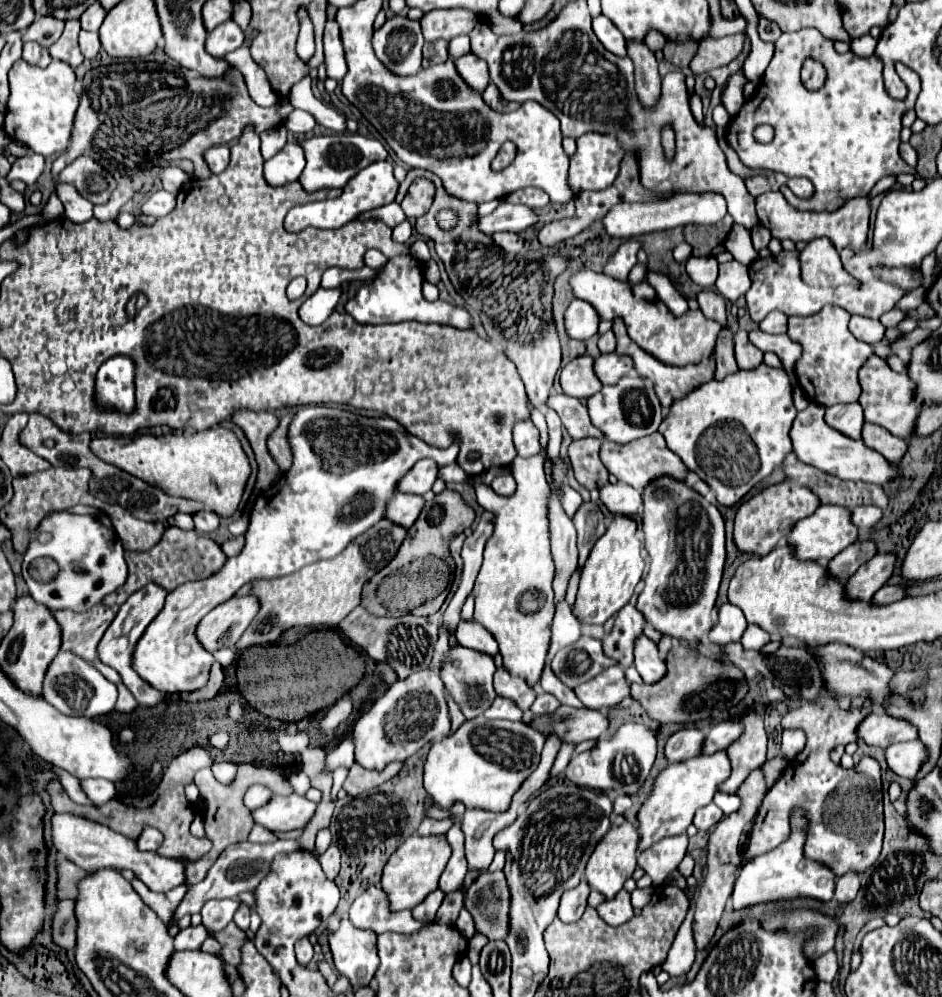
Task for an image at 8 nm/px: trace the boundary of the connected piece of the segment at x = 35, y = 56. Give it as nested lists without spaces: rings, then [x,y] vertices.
[[[25,42],[23,44],[23,60],[29,62],[29,64],[45,68],[45,66],[49,66],[51,56],[49,56],[49,50],[39,46],[37,42]]]

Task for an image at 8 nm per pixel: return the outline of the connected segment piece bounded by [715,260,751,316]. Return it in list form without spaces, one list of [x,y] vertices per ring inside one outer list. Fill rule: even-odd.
[[[731,260],[731,262],[725,262],[725,264],[719,264],[719,276],[717,276],[717,282],[715,282],[715,288],[721,296],[729,298],[733,303],[730,310],[733,316],[737,316],[738,306],[736,305],[737,298],[741,294],[745,294],[751,286],[751,280],[749,280],[749,274],[747,274],[747,266],[737,262],[737,260]]]

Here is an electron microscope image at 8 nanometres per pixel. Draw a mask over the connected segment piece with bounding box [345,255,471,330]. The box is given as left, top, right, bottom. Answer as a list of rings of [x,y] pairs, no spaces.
[[[411,255],[396,256],[387,260],[377,278],[363,284],[355,298],[347,300],[345,312],[355,318],[359,324],[385,324],[385,322],[403,322],[403,320],[419,320],[419,322],[437,322],[449,324],[455,328],[471,328],[471,316],[461,306],[449,306],[447,302],[435,300],[427,302],[421,294],[423,286],[423,268],[417,258]]]

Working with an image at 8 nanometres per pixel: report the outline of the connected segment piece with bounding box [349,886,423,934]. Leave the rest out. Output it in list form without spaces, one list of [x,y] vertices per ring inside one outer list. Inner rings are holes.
[[[371,886],[361,898],[357,898],[349,908],[349,918],[357,928],[367,928],[377,934],[411,934],[423,926],[423,922],[413,920],[411,910],[401,910],[393,914],[393,910],[389,910],[389,900],[385,898],[381,886]]]

